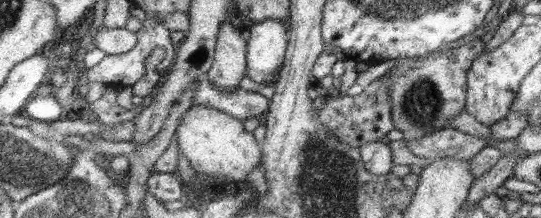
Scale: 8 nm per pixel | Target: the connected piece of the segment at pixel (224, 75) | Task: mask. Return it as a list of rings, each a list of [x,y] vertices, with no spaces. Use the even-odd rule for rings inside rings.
[[[231,21],[223,22],[214,62],[205,77],[219,90],[235,90],[239,88],[245,72],[248,72],[248,66],[245,66],[245,38],[239,30],[235,30]]]

